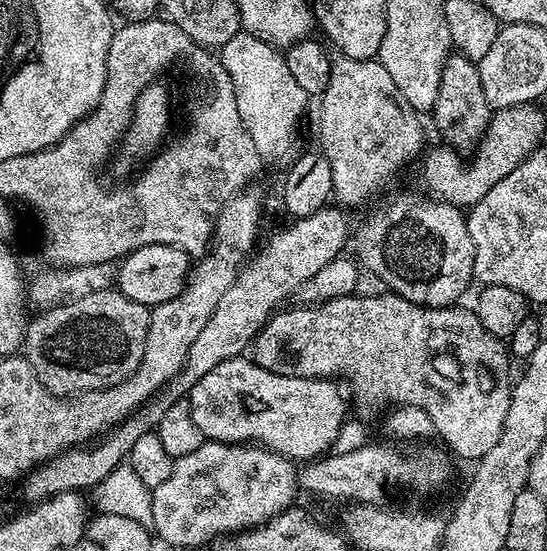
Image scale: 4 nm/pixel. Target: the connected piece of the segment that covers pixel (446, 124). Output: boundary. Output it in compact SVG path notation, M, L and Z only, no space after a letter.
M454 52L445 60L441 68L441 82L431 102L433 117L437 120L437 129L448 148L462 155L469 155L476 150L480 141L485 138L491 106L487 103L487 95L483 95L483 83L479 79L477 62Z

